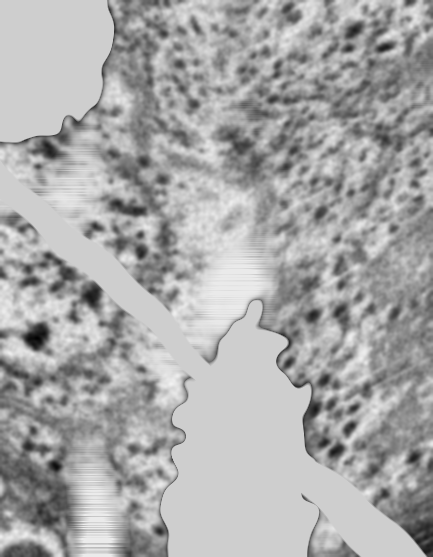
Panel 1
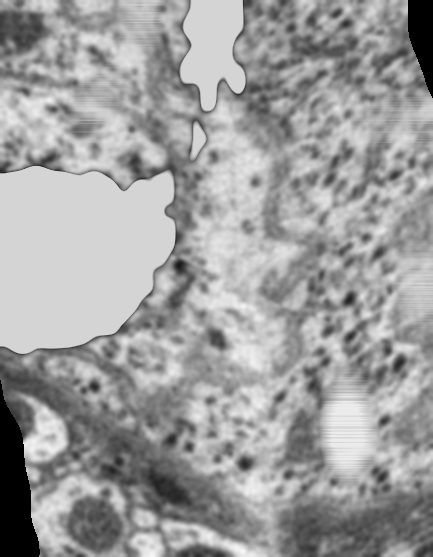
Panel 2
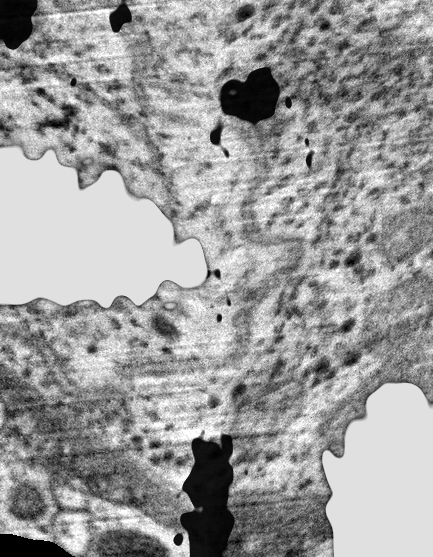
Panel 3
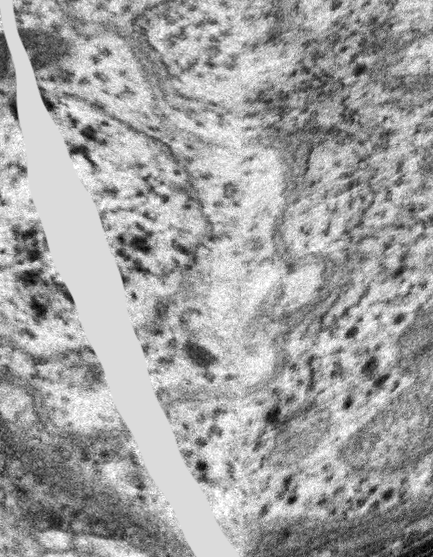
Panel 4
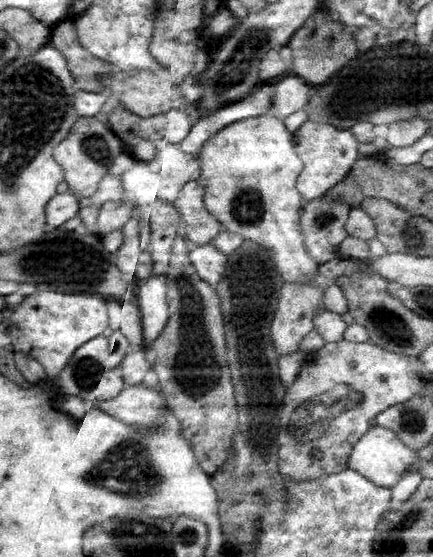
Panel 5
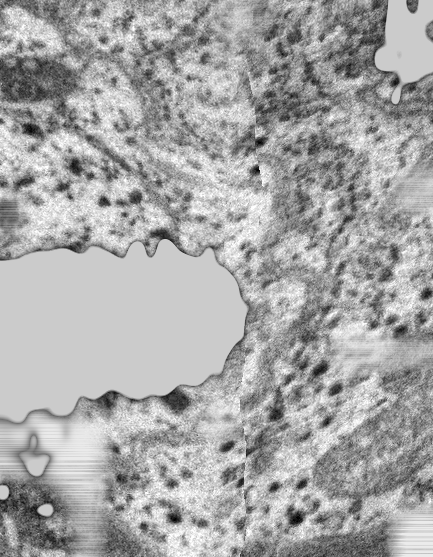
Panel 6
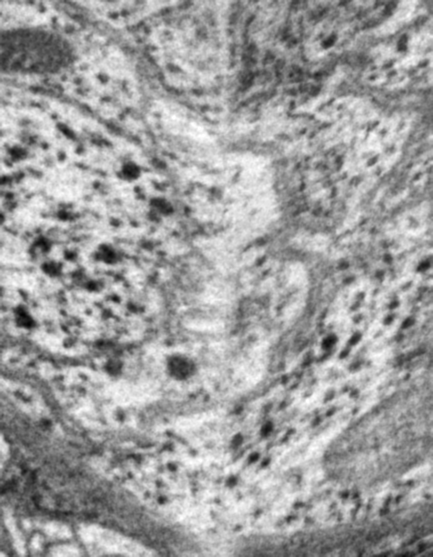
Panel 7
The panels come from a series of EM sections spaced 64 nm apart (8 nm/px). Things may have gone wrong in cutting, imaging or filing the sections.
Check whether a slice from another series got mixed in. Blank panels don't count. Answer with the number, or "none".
5

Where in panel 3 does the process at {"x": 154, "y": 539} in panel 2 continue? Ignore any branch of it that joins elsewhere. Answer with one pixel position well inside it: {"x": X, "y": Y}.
{"x": 73, "y": 531}

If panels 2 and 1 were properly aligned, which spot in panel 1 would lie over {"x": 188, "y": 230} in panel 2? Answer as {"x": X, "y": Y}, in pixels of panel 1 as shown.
{"x": 167, "y": 273}

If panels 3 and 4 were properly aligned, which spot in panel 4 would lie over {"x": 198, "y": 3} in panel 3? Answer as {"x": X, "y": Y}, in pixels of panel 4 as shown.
{"x": 221, "y": 26}

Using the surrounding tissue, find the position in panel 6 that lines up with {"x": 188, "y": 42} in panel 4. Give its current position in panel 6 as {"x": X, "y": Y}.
{"x": 186, "y": 79}

